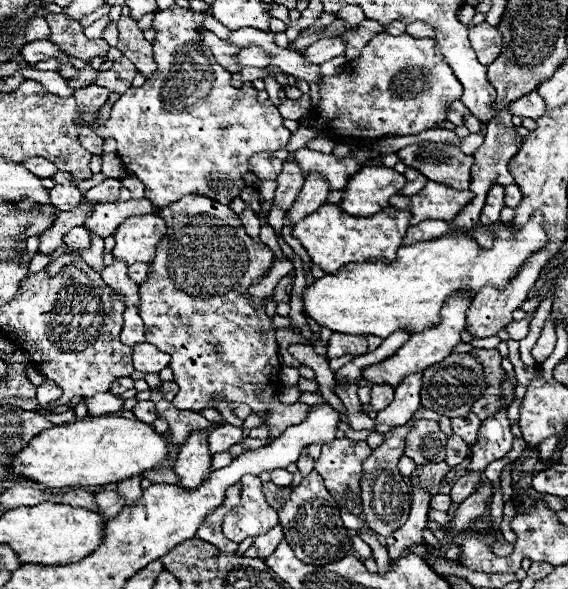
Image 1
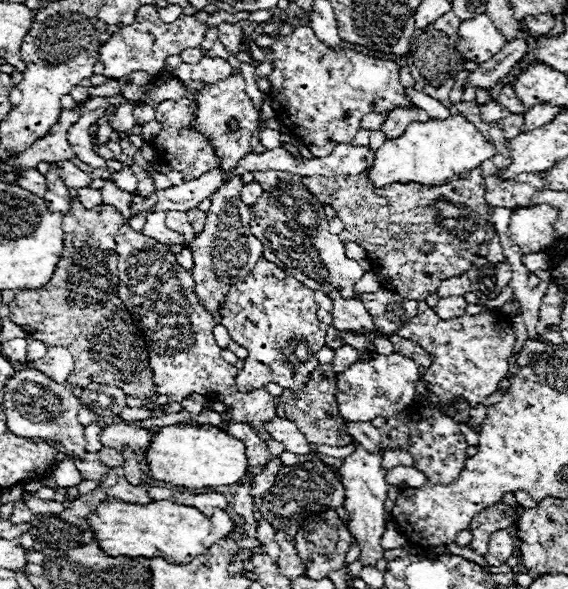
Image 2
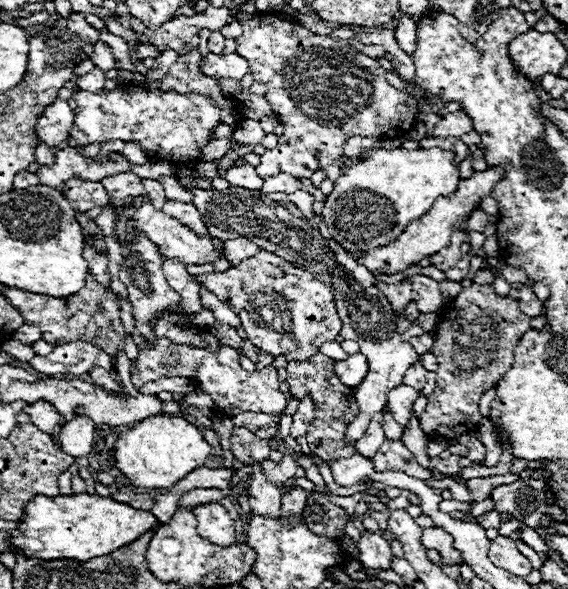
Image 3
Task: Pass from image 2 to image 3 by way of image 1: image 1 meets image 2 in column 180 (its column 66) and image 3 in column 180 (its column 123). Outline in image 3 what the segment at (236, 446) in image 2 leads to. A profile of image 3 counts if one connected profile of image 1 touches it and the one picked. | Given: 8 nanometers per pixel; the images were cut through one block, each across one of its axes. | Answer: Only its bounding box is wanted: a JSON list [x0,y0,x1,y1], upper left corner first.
[114,416,210,488]

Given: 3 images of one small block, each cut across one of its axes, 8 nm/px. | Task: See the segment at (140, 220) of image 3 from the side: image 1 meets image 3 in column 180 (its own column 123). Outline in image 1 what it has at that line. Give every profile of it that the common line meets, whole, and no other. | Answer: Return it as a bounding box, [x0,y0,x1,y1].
[112,214,166,266]

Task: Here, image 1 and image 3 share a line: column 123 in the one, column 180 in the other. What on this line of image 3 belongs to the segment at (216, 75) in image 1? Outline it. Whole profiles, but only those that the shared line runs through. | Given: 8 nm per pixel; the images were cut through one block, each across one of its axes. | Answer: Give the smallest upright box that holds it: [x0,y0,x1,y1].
[68,84,220,162]

